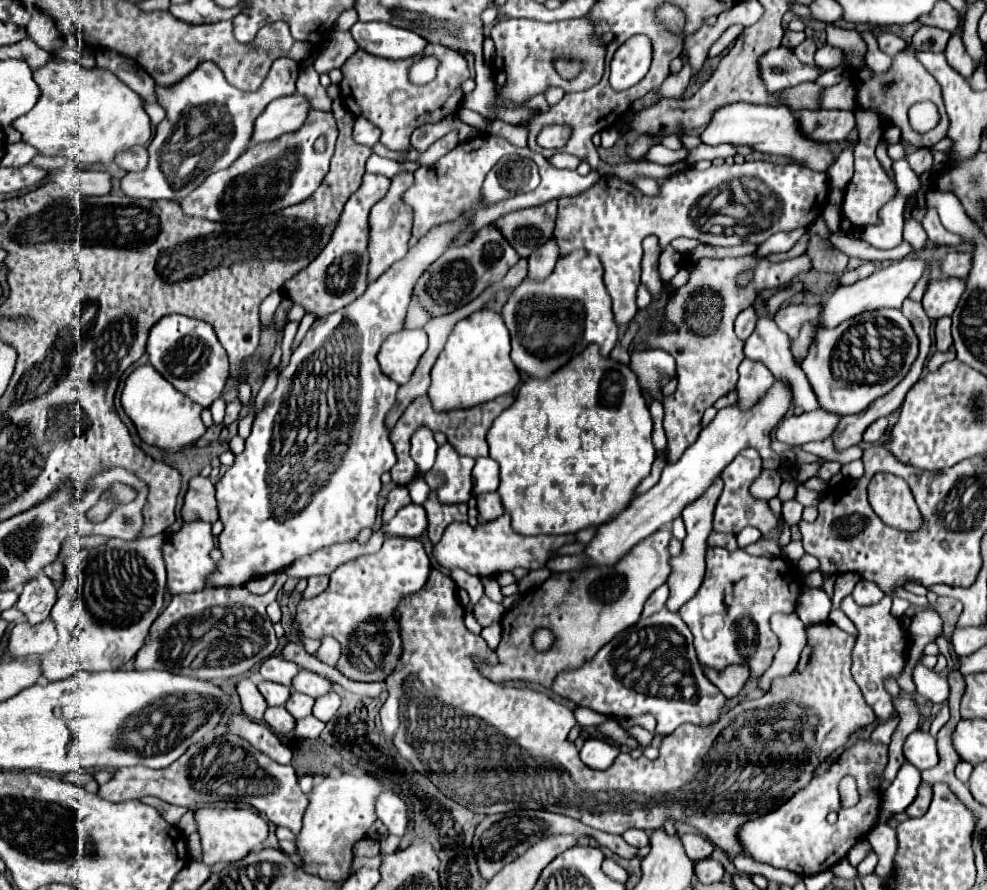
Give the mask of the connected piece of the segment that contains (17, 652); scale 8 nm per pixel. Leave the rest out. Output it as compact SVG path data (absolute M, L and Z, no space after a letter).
M46 619L40 625L16 623L8 637L8 649L12 657L24 657L32 653L42 655L56 645L56 639L58 637L52 619Z

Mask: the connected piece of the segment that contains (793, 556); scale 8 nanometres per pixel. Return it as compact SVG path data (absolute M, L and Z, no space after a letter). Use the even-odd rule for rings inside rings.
M790 541L784 549L782 549L782 555L788 559L788 561L792 561L794 565L798 563L798 559L804 555L804 547L802 547L802 541Z

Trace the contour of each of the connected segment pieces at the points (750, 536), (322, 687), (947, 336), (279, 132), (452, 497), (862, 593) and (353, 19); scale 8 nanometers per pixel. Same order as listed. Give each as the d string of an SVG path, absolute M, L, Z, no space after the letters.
M744 527L740 533L736 535L738 547L746 547L746 545L752 545L760 539L760 531L756 527Z
M302 669L302 671L294 677L292 687L294 687L296 691L300 691L300 693L306 693L306 695L314 697L314 699L326 695L328 691L332 691L332 683L330 683L328 679L316 675L316 673L310 673L310 671L306 671L306 669Z
M942 317L942 319L936 321L936 345L938 345L938 351L948 351L952 347L951 327L951 317Z
M300 95L276 99L266 107L266 111L262 111L262 115L258 115L250 143L274 141L286 133L296 131L298 127L302 127L308 109L310 109L308 101Z
M444 443L438 449L432 471L440 473L444 479L444 483L436 489L440 503L468 503L468 499L472 497L472 467L474 459L458 455L450 443Z
M860 579L852 591L852 597L858 605L874 605L874 603L880 603L884 593L878 589L878 585L866 581L866 579Z
M354 8L348 9L341 13L336 20L336 29L340 31L350 30L352 25L358 21L358 15Z

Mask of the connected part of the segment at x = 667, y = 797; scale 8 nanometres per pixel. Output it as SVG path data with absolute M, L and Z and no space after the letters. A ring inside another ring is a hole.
M432 569L430 577L428 577L428 583L424 585L424 589L418 591L418 593L414 593L414 595L410 595L410 597L406 597L400 603L398 613L400 613L400 619L402 619L400 625L402 625L404 653L402 653L402 659L398 661L398 665L396 665L396 671L386 679L386 689L388 689L390 697L386 699L386 703L380 709L380 721L382 721L384 735L394 743L394 747L398 749L398 753L406 761L410 761L414 765L414 769L418 773L426 775L446 797L454 799L456 803L462 803L464 807L468 807L474 813L492 815L492 813L504 813L504 811L512 811L512 809L544 809L544 811L562 813L562 815L568 815L572 819L578 819L578 821L582 821L584 825L588 825L592 829L598 829L598 831L604 831L604 833L620 833L620 835L626 829L632 829L632 827L644 829L644 831L648 831L648 829L650 831L662 829L664 821L672 819L676 823L686 823L686 825L694 827L696 831L704 833L716 847L720 847L728 855L730 861L734 861L738 855L746 855L742 851L742 843L738 843L738 827L742 827L742 823L748 823L750 819L758 819L762 815L768 815L770 811L778 809L780 803L786 803L786 799L790 799L796 791L800 791L802 787L808 787L810 779L814 779L816 769L820 767L820 763L824 763L826 759L830 759L832 751L836 751L838 747L842 747L856 731L864 729L866 725L874 723L874 719L876 719L874 711L864 701L860 687L854 683L854 677L852 677L852 671L850 671L852 669L852 649L854 649L856 637L850 635L850 633L846 633L846 631L842 631L842 629L838 629L838 627L834 627L832 623L822 623L822 625L806 629L808 631L808 645L802 651L798 667L794 669L792 675L774 679L770 691L764 697L736 705L734 709L730 709L728 713L724 713L714 725L696 727L696 725L686 723L686 725L678 727L672 735L668 735L668 741L660 745L660 755L654 761L650 761L646 757L632 759L628 753L620 753L606 771L594 771L594 769L590 769L590 767L586 767L582 763L582 759L578 757L578 749L574 747L574 743L568 743L568 733L576 725L576 719L574 719L572 711L566 705L550 699L542 691L528 689L528 687L508 687L508 685L502 685L502 683L494 683L494 681L486 679L486 675L482 675L482 671L480 671L480 667L478 667L476 661L480 661L480 663L496 663L498 659L496 659L496 653L492 649L488 649L486 641L480 635L472 635L464 627L464 607L460 605L456 593L458 591L456 591L456 583L452 581L452 577L448 577L446 573L442 573L438 569ZM832 733L834 733L834 745L828 743L828 737Z

